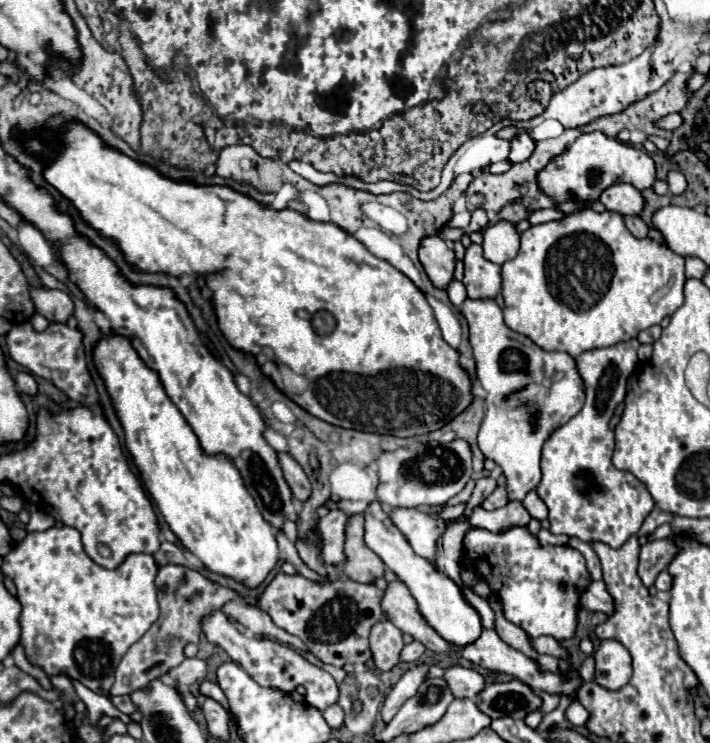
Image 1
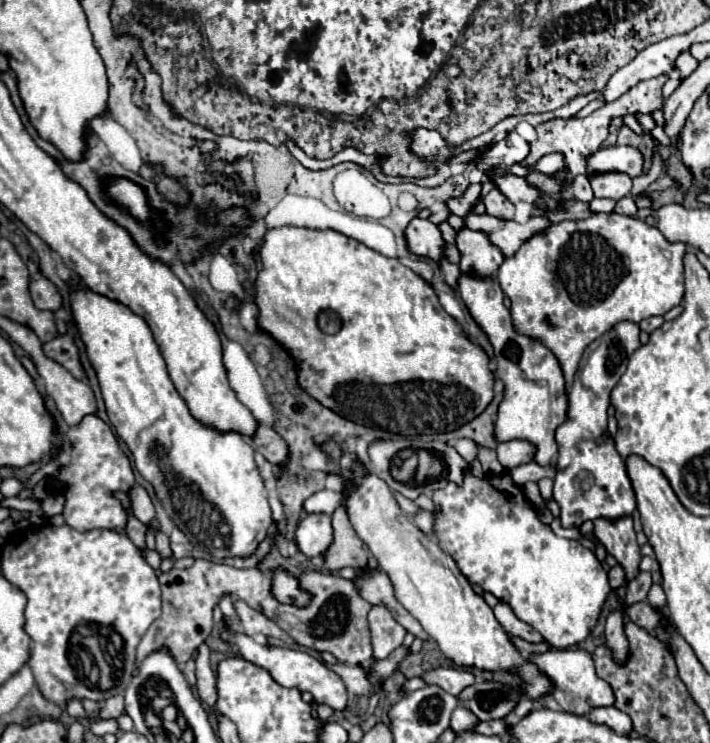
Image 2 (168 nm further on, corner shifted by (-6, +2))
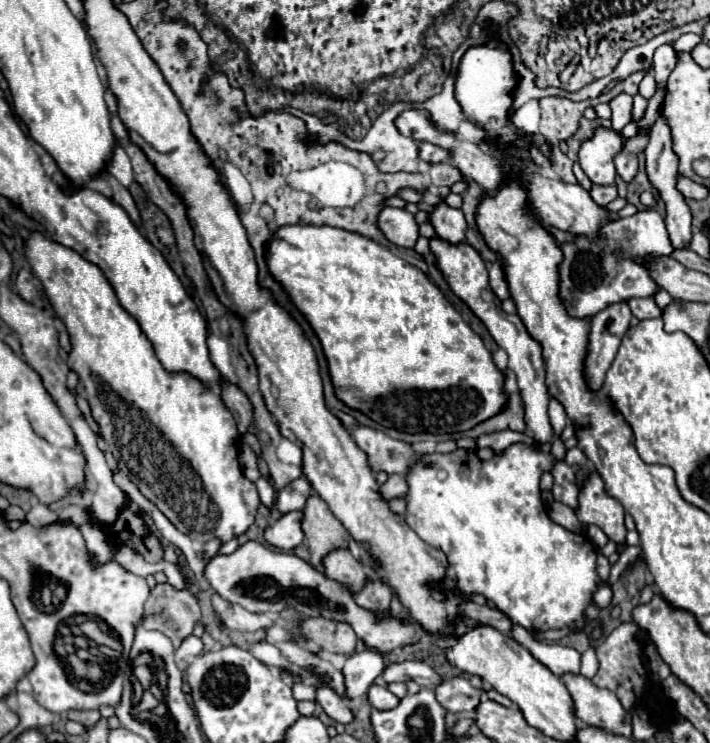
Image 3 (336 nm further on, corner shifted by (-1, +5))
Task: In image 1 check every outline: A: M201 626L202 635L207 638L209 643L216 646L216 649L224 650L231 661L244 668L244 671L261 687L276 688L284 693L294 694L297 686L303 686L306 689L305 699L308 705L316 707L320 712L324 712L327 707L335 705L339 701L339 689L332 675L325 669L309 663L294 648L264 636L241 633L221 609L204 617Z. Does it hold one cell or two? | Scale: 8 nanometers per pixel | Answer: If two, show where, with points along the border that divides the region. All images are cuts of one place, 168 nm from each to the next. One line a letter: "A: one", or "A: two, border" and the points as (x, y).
A: one

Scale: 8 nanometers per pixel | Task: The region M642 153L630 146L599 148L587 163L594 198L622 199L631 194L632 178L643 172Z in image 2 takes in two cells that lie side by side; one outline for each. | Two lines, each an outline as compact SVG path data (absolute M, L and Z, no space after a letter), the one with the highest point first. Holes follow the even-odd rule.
M630 146L599 148L588 158L587 174L604 172L624 172L631 178L638 177L643 172L642 153Z
M624 172L587 174L594 198L622 199L631 194L632 178Z

